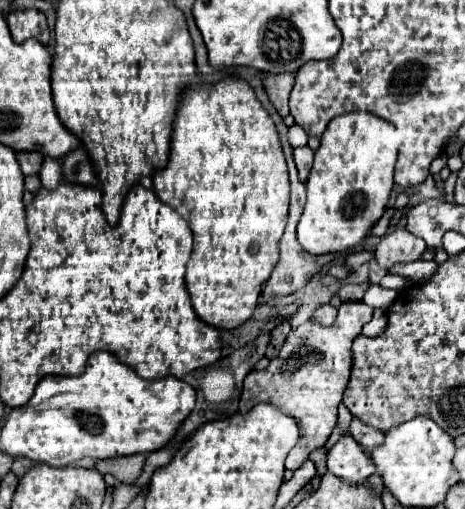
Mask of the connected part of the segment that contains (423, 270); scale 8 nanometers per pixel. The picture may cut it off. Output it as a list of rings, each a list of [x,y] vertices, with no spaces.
[[[414,261],[414,263],[396,263],[394,267],[388,269],[388,275],[402,275],[410,277],[416,283],[428,281],[434,275],[434,269],[438,265],[434,261]]]

